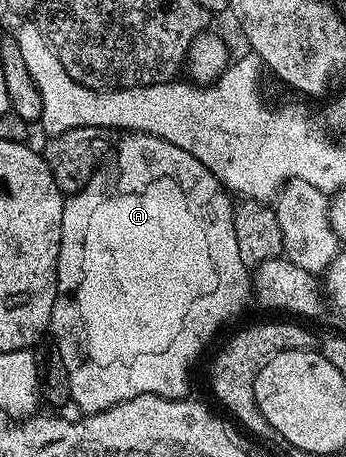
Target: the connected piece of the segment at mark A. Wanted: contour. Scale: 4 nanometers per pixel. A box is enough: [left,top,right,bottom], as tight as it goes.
[49,134,251,414]

